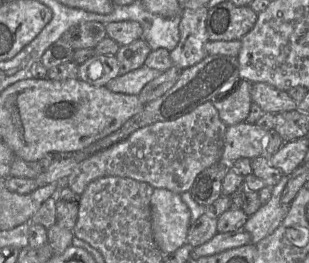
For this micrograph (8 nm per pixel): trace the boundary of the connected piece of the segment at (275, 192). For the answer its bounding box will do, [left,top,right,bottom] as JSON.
[243,175,289,245]

